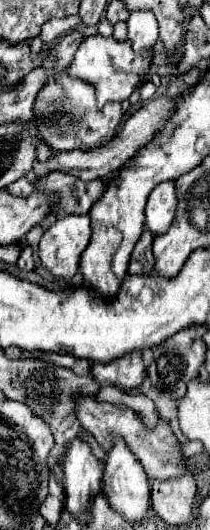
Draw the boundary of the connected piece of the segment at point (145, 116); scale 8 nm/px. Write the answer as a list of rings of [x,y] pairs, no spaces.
[[[157,98],[157,100],[147,102],[147,104],[145,104],[143,108],[139,108],[133,116],[127,118],[127,122],[125,122],[121,134],[115,136],[115,138],[113,138],[111,142],[107,142],[105,146],[99,146],[99,148],[95,148],[95,150],[87,150],[87,152],[85,152],[85,150],[57,152],[57,154],[53,154],[47,162],[39,162],[39,160],[37,160],[35,166],[33,166],[33,170],[31,170],[33,176],[35,176],[35,178],[43,178],[43,176],[47,176],[49,172],[63,172],[63,174],[79,176],[79,178],[85,180],[85,182],[91,182],[91,180],[97,180],[97,178],[107,180],[111,172],[119,170],[119,168],[131,158],[131,154],[135,154],[135,152],[141,148],[141,144],[147,144],[147,142],[155,136],[155,132],[163,126],[161,120],[167,120],[167,116],[171,116],[175,102],[177,102],[177,98]]]

